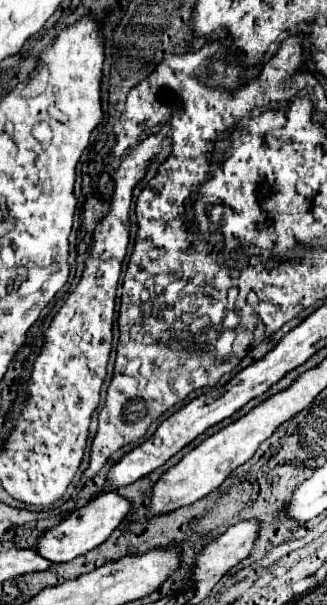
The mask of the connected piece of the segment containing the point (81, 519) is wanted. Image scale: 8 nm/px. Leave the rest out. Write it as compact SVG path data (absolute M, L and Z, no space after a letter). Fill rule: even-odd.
M107 492L107 494L99 494L95 496L91 502L87 502L83 508L73 510L61 524L51 526L45 530L45 534L37 540L35 544L35 552L43 558L47 558L53 564L63 564L69 562L81 554L87 554L89 550L97 548L99 544L103 544L107 540L107 536L121 524L121 520L127 516L129 512L129 502L125 498L121 498L117 492Z

